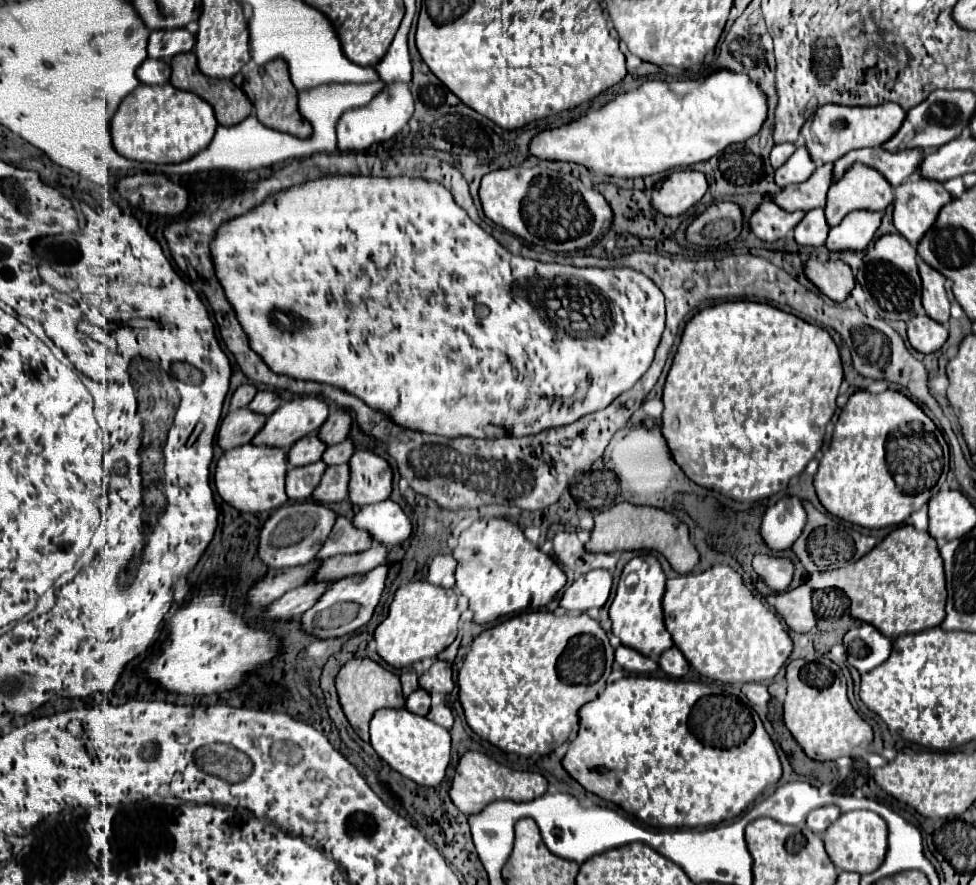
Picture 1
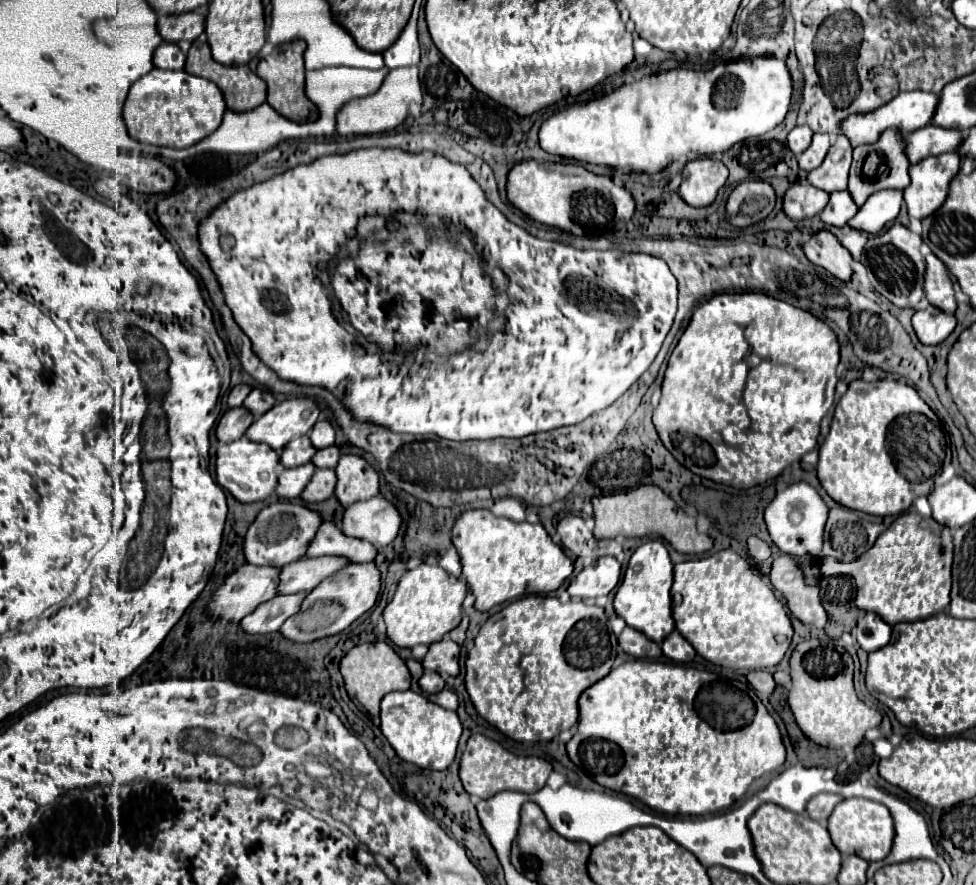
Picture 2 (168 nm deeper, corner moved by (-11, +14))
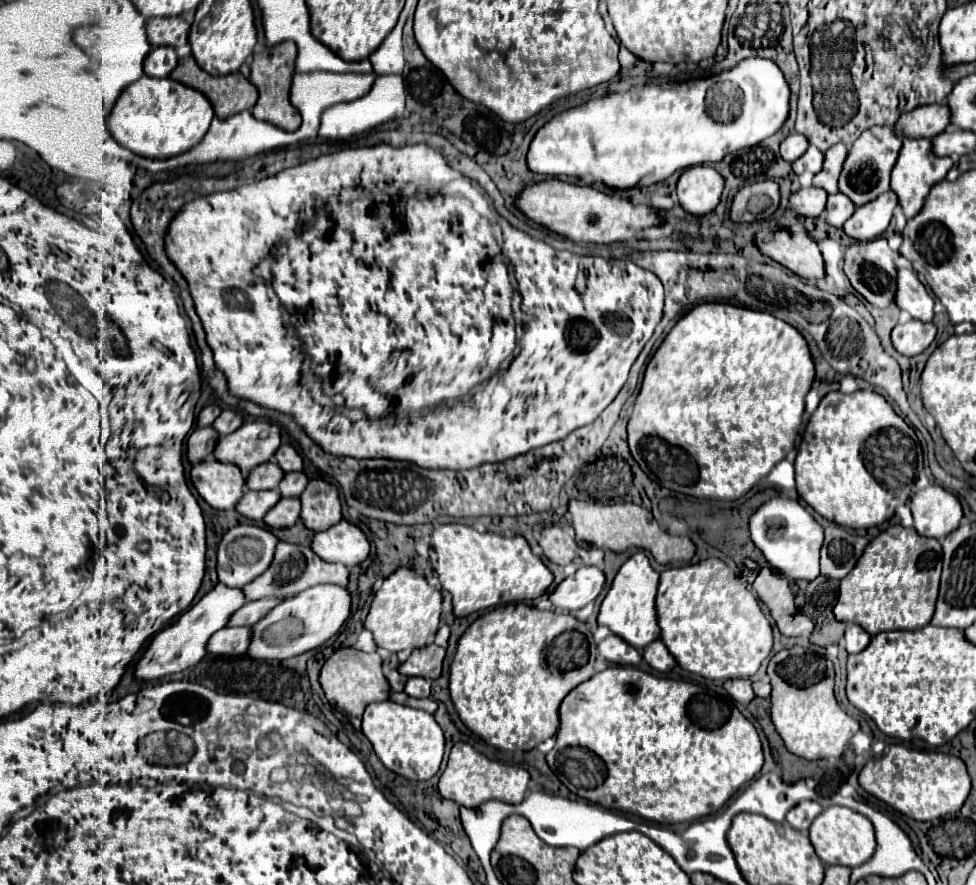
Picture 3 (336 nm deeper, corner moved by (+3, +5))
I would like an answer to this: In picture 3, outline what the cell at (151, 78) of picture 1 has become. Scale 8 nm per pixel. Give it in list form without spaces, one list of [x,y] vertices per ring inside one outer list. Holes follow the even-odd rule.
[[[160,46],[160,48],[152,48],[150,54],[146,56],[144,72],[154,78],[164,78],[170,76],[176,64],[178,64],[176,50],[170,50],[170,46]]]

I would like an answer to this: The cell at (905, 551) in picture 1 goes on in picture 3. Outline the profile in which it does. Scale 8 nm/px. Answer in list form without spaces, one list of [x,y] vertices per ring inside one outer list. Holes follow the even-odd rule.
[[[890,526],[866,546],[854,570],[840,580],[836,620],[854,622],[872,636],[884,630],[924,628],[934,616],[940,572],[942,546],[936,538],[924,538],[914,528]]]

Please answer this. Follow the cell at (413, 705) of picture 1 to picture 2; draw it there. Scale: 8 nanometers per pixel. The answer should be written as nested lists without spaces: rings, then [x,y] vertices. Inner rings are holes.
[[[424,673],[418,683],[424,693],[440,693],[444,689],[444,681],[438,673]]]

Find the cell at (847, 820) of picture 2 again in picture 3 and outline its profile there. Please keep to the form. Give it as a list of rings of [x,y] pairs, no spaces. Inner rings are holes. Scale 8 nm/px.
[[[830,806],[826,808],[810,826],[810,842],[818,854],[818,858],[824,864],[842,864],[848,868],[860,866],[864,864],[876,848],[876,840],[874,840],[874,826],[872,822],[850,810],[850,808],[842,808],[842,806]]]

